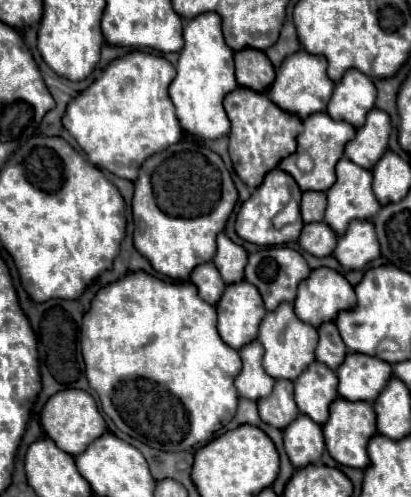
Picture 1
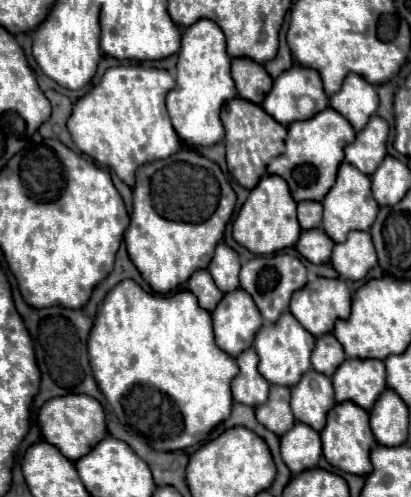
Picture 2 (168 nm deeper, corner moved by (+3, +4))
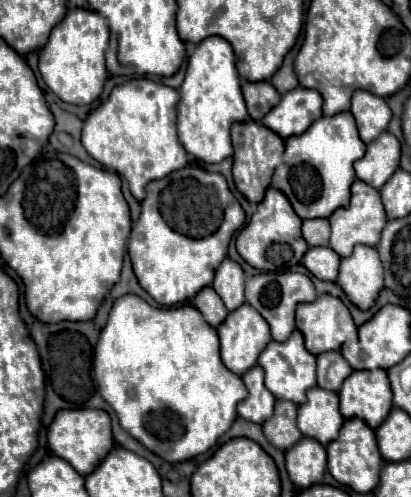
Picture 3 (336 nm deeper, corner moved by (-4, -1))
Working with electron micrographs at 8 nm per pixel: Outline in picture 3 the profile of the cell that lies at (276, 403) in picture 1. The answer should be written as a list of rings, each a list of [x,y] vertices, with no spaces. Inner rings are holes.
[[[279,400],[275,404],[275,414],[263,422],[265,438],[269,440],[269,444],[273,444],[283,452],[291,448],[291,444],[297,444],[303,438],[303,434],[295,424],[295,412],[297,412],[297,406],[293,402]]]

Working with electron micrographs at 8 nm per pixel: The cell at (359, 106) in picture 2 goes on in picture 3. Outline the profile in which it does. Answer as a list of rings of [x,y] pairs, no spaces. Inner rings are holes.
[[[357,90],[353,94],[351,114],[357,120],[359,136],[365,144],[375,140],[381,132],[385,132],[391,116],[393,116],[385,98],[379,98],[379,96],[365,92],[365,90]]]

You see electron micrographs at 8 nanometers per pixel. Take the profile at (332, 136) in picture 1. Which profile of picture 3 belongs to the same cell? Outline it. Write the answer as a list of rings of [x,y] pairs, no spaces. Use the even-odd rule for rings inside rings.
[[[351,112],[323,116],[315,120],[305,134],[285,140],[285,162],[275,170],[271,186],[287,196],[301,220],[329,218],[335,208],[347,206],[351,198],[349,188],[355,182],[353,162],[363,156],[365,148],[363,140],[359,140]]]

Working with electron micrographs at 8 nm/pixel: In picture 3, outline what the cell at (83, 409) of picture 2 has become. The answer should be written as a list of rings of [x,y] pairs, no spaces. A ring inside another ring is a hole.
[[[59,410],[55,420],[49,426],[47,434],[49,448],[55,456],[67,460],[81,476],[91,474],[107,456],[107,452],[115,446],[111,436],[111,420],[105,410]]]

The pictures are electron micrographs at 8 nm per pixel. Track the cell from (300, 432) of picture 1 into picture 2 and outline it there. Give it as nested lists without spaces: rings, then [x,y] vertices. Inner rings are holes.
[[[296,421],[292,431],[286,431],[280,437],[280,451],[284,463],[294,475],[312,469],[318,465],[318,459],[322,455],[320,433],[308,427],[306,423]]]

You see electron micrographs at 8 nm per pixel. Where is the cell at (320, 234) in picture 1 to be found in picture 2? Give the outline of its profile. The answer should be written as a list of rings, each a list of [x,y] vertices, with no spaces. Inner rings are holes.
[[[316,227],[312,231],[302,231],[300,239],[296,243],[298,253],[304,255],[312,263],[330,261],[332,247],[334,247],[332,239],[328,239],[328,235],[324,235],[324,229],[320,229],[320,227]]]

